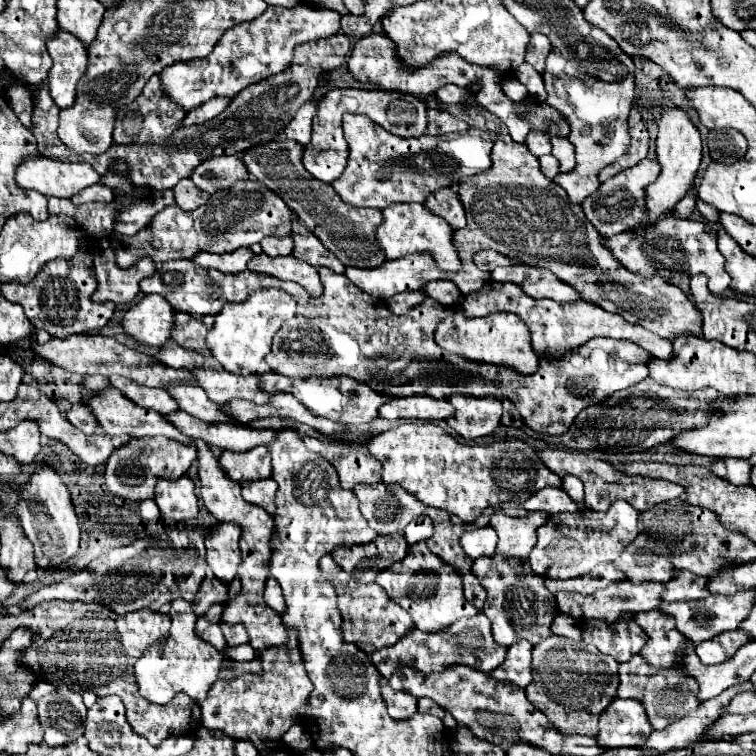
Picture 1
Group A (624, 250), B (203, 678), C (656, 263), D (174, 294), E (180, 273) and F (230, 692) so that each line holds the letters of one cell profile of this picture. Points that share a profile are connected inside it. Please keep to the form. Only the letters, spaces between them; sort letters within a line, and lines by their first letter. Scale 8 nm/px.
A C
B
D E
F

